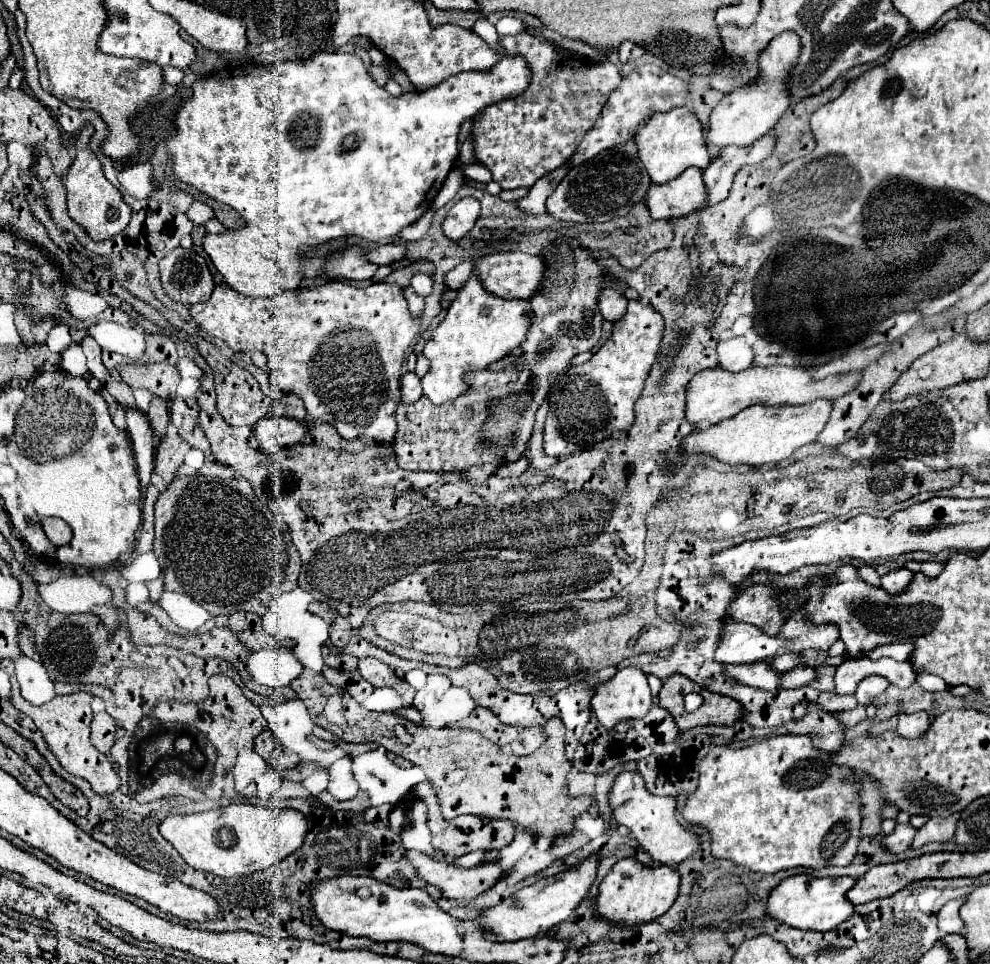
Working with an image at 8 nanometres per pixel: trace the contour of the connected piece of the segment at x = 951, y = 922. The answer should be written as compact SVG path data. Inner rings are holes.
M957 898L957 900L949 900L941 910L939 910L939 932L951 934L951 932L963 932L965 930L965 922L959 916L959 908L965 902L965 898Z

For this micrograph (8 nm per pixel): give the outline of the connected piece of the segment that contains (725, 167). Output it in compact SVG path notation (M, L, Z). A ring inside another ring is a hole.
M771 130L765 136L761 136L759 140L755 140L753 146L723 148L723 152L719 156L715 156L709 164L709 168L705 168L705 172L703 172L703 180L705 180L705 186L709 192L707 204L711 206L711 204L725 200L731 190L735 172L745 164L755 164L755 162L761 162L767 156L771 156L775 142L777 142L777 136Z

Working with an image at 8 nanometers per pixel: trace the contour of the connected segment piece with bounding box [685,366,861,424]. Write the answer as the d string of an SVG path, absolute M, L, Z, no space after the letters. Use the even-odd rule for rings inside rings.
M771 366L771 368L747 368L743 372L727 372L723 368L709 368L695 374L687 386L687 404L685 404L685 420L691 424L719 424L721 420L733 418L741 410L763 404L763 406L779 406L779 404L811 404L819 398L839 398L857 386L861 374L857 378L827 378L821 382L813 382L809 372L803 368L787 368L787 366Z

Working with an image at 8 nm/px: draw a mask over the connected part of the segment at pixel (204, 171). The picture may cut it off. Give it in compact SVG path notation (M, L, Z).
M479 18L475 22L475 32L481 34L483 42L493 52L497 52L499 58L497 58L495 66L491 66L485 72L479 72L479 70L459 72L455 76L449 76L447 80L443 80L441 84L437 84L433 88L403 92L401 96L391 96L385 88L377 86L375 80L369 76L363 60L357 54L341 54L341 52L335 52L335 54L319 52L313 58L309 58L307 62L281 62L281 64L267 64L267 66L245 64L245 66L225 68L225 70L209 74L193 84L193 96L179 108L179 112L175 116L177 134L167 140L167 150L173 156L173 174L169 176L169 180L175 178L175 180L171 180L173 186L179 186L177 182L185 182L185 184L197 188L199 192L205 192L213 200L237 210L247 220L247 226L241 230L229 230L225 236L207 236L203 240L205 252L209 254L215 268L223 274L223 278L229 286L233 286L237 292L241 292L245 296L277 296L283 290L299 288L301 278L303 278L301 268L299 268L299 258L303 256L303 252L307 248L319 246L319 244L339 238L339 236L359 236L359 238L365 238L371 242L377 242L381 238L395 238L401 228L413 224L417 218L421 218L431 208L435 196L439 194L439 190L443 186L443 180L447 178L449 170L457 162L459 126L465 120L475 118L481 110L485 110L487 106L493 106L495 102L521 96L529 88L529 82L531 82L531 68L529 68L527 60L521 54L507 54L501 48L499 36L497 36L493 24L489 24L485 18Z

